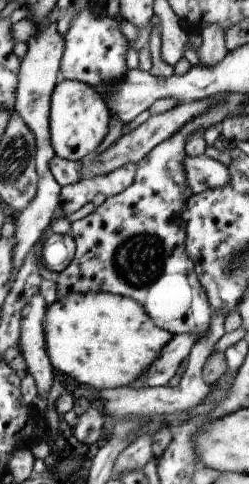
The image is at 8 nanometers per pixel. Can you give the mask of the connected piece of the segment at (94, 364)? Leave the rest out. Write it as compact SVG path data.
M72 291L69 295L60 296L47 307L43 331L45 351L53 369L64 375L73 388L90 392L115 389L134 382L149 364L159 358L160 351L173 337L149 319L140 303L134 302L130 297L107 292Z

